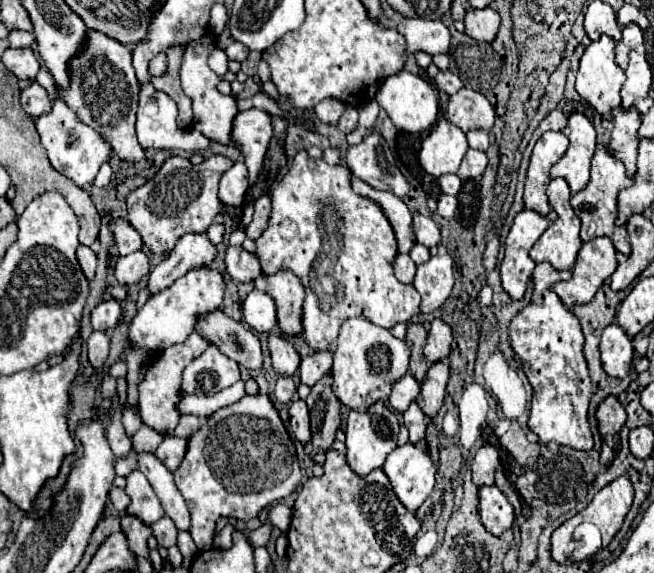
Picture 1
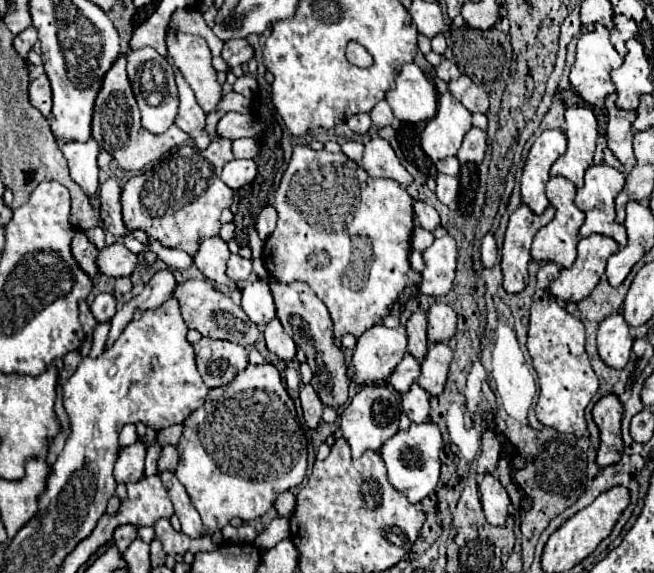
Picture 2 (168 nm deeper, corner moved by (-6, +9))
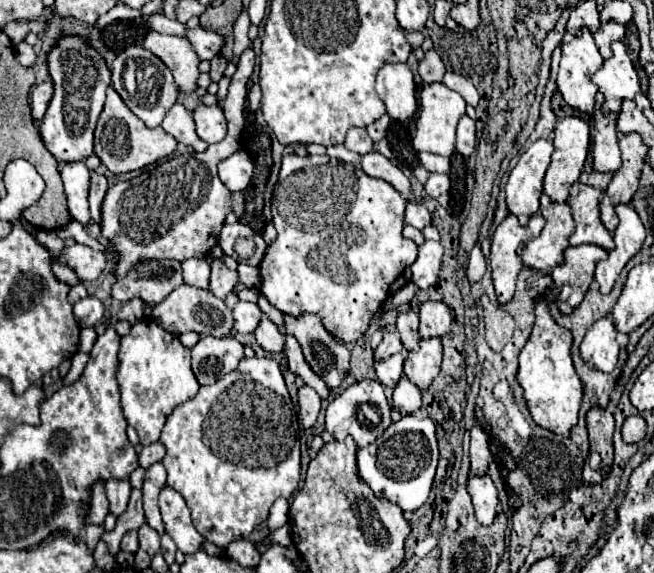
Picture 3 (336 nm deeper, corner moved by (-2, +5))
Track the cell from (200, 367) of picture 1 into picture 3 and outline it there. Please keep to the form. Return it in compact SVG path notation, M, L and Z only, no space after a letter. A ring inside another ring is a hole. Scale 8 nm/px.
M201 337L193 351L193 373L199 385L209 385L237 369L243 359L243 345L235 337Z

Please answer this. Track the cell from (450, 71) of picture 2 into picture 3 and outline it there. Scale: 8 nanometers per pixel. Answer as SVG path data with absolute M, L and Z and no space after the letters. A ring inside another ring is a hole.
M431 49L425 53L425 59L419 63L419 75L425 83L435 83L441 81L445 75L445 63L441 57Z

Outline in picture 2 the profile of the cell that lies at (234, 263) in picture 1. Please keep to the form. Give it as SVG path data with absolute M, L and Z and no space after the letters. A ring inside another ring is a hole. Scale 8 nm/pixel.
M231 255L229 261L227 261L227 277L231 281L243 281L249 277L251 273L251 261L249 259L243 259L239 255Z

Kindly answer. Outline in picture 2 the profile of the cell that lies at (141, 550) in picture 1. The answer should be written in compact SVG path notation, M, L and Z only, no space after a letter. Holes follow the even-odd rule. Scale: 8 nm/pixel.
M121 525L119 529L115 529L113 545L119 549L119 553L125 553L129 543L135 539L135 533L137 533L137 529L133 525Z

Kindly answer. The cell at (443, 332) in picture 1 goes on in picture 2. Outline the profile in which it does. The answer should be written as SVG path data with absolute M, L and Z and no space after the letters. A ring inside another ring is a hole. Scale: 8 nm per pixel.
M435 303L427 311L427 337L433 343L449 341L455 335L457 317L447 303Z

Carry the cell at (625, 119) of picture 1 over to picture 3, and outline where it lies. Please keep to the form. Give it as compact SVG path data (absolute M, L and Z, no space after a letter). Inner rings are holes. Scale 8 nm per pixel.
M601 93L595 95L595 111L593 111L593 169L595 171L615 171L619 169L619 145L617 145L617 113L609 113L603 109L605 97Z

